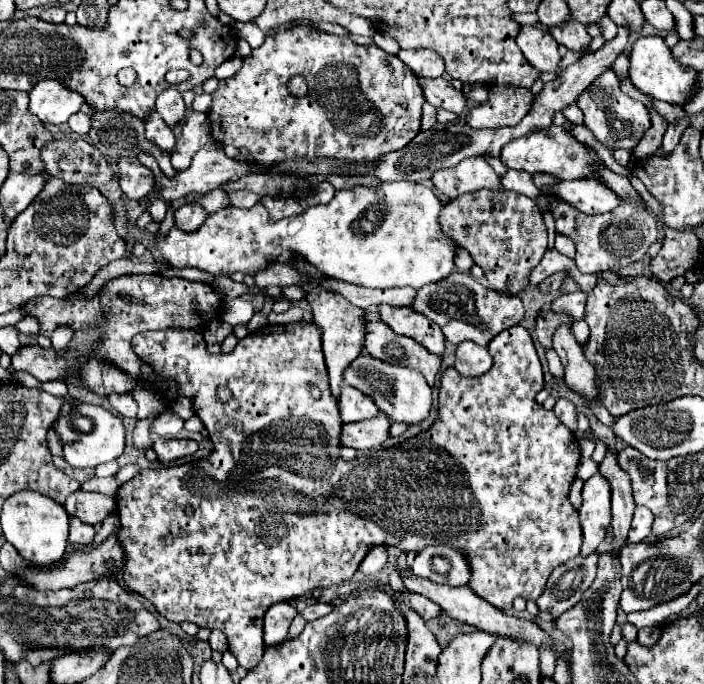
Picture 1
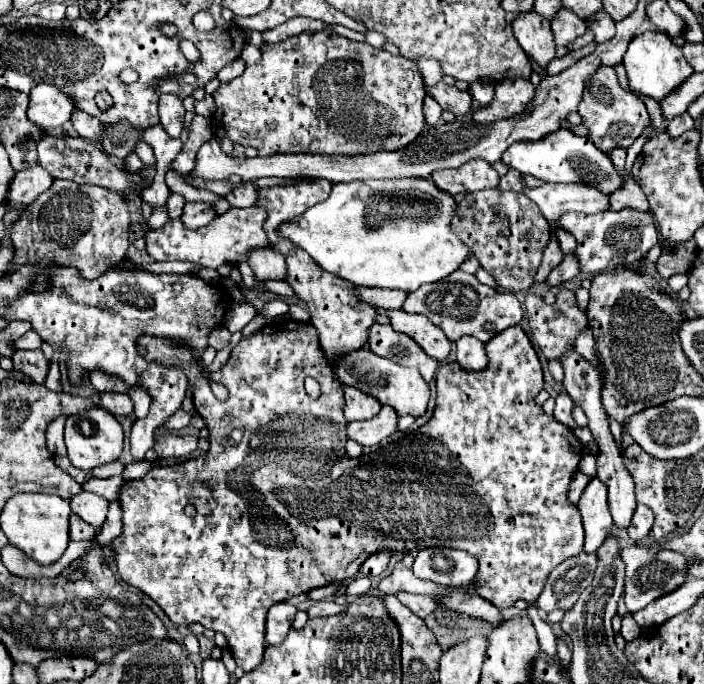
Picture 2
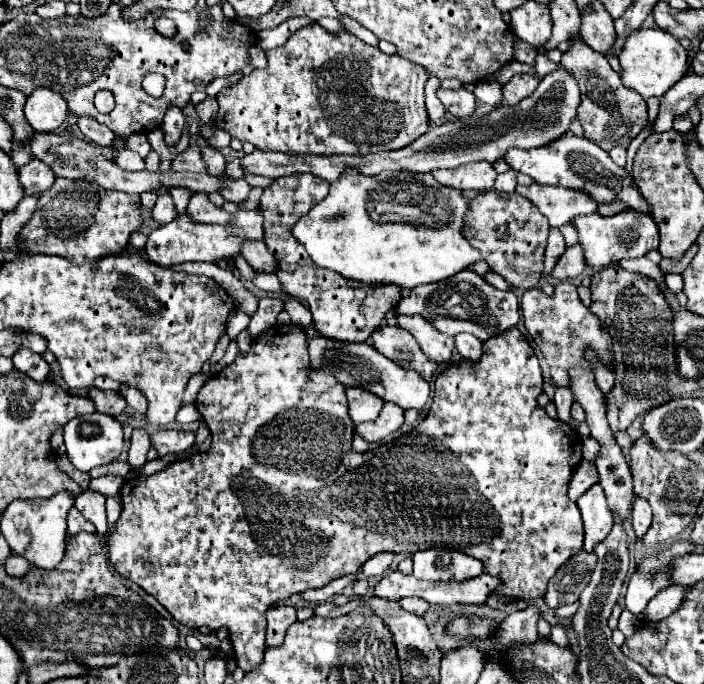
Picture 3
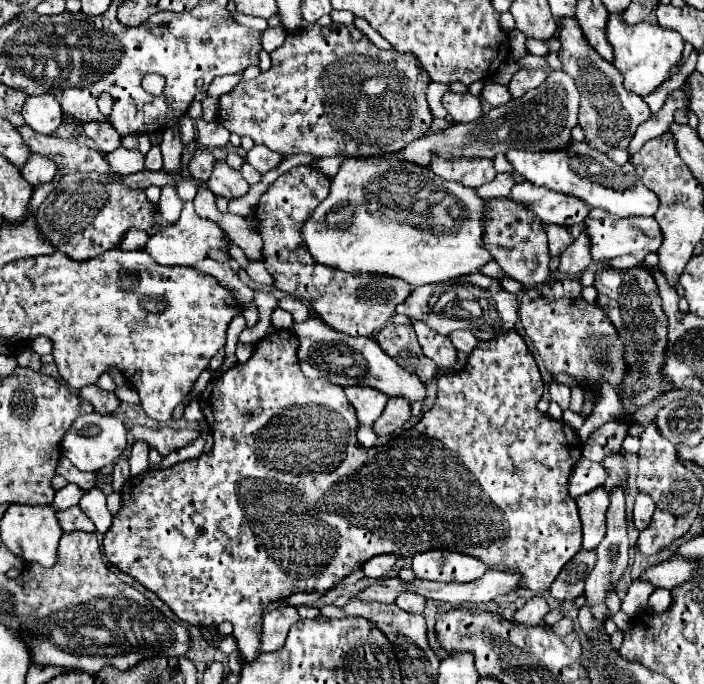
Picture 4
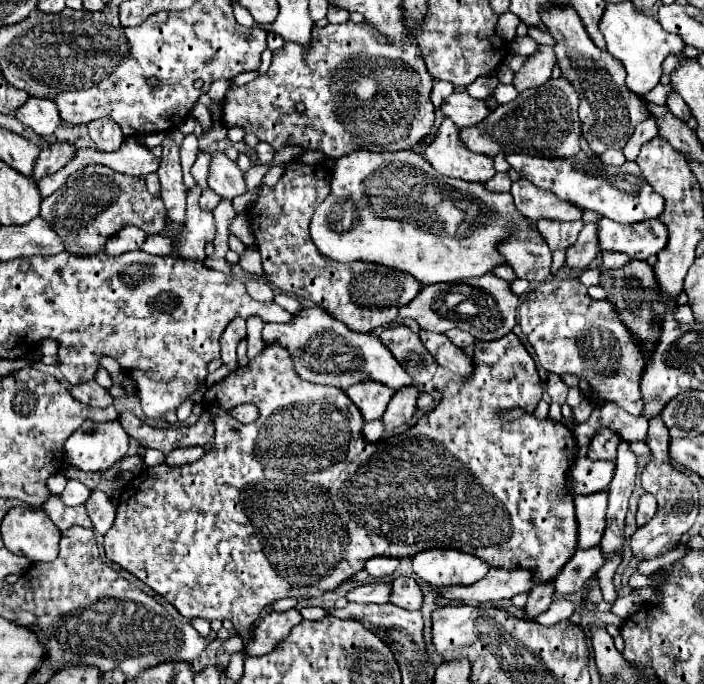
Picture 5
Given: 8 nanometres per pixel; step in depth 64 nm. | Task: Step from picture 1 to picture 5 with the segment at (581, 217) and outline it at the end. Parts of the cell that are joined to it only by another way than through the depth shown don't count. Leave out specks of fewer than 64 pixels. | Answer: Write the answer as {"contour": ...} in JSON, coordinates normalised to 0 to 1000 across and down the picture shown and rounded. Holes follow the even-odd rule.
{"contour":[[[852,319],[849,354],[852,365],[886,368],[895,377],[918,380],[949,357],[949,333],[938,322],[915,322],[906,327],[884,330],[864,319]]]}

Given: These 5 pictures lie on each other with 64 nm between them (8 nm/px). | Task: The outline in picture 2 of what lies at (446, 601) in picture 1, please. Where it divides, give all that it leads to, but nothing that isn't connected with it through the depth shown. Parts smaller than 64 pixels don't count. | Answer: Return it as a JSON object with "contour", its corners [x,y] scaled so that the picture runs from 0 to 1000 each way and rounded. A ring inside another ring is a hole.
{"contour":[[[645,865],[645,868],[636,868],[628,880],[651,898],[665,898],[665,901],[673,901],[673,904],[685,904],[685,906],[699,909],[705,915],[716,909],[716,901],[710,898],[710,892],[699,880],[682,874],[679,868]]]}

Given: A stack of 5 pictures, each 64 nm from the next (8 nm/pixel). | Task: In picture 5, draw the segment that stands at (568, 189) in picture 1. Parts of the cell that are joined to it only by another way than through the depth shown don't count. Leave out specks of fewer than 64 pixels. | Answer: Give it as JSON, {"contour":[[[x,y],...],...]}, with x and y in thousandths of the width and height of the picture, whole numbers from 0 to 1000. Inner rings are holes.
{"contour":[[[739,260],[727,269],[724,284],[730,287],[733,304],[753,322],[778,319],[778,322],[804,325],[804,322],[821,322],[827,316],[827,307],[818,304],[815,298],[807,298],[807,295],[790,289],[784,281],[761,275],[759,269],[753,269],[744,260]]]}

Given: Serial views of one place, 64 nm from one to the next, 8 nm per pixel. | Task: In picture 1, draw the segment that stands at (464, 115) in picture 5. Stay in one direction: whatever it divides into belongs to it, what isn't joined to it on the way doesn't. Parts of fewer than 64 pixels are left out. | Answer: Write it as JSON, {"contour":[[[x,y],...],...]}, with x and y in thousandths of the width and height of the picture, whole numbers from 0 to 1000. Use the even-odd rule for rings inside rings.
{"contour":[[[597,111],[597,126],[602,132],[602,143],[614,155],[628,158],[628,161],[636,161],[636,164],[645,164],[651,170],[659,164],[659,158],[662,158],[662,140],[659,140],[659,135],[648,132],[631,114],[611,117],[611,114],[599,114]]]}

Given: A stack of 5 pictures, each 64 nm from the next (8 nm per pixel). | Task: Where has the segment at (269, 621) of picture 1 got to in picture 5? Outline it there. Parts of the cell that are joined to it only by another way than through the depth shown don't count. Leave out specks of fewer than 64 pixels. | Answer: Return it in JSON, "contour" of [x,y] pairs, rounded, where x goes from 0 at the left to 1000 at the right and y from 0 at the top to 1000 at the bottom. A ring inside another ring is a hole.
{"contour":[[[406,892],[406,895],[384,895],[372,904],[372,909],[358,921],[358,933],[348,943],[344,956],[352,959],[369,959],[381,956],[392,939],[403,936],[409,924],[429,909],[429,901],[423,892]]]}

